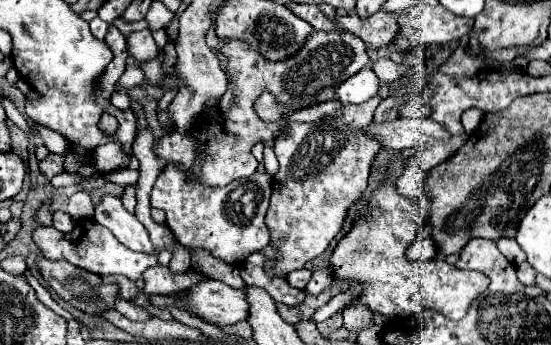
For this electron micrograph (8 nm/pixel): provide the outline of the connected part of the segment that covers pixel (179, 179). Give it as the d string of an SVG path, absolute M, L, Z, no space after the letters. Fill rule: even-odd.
M166 165L152 189L150 205L166 213L166 225L184 247L206 249L212 257L238 267L250 253L270 245L270 231L264 223L270 193L272 181L266 173L236 179L226 187L204 187L192 183L190 173L180 171L176 165Z

